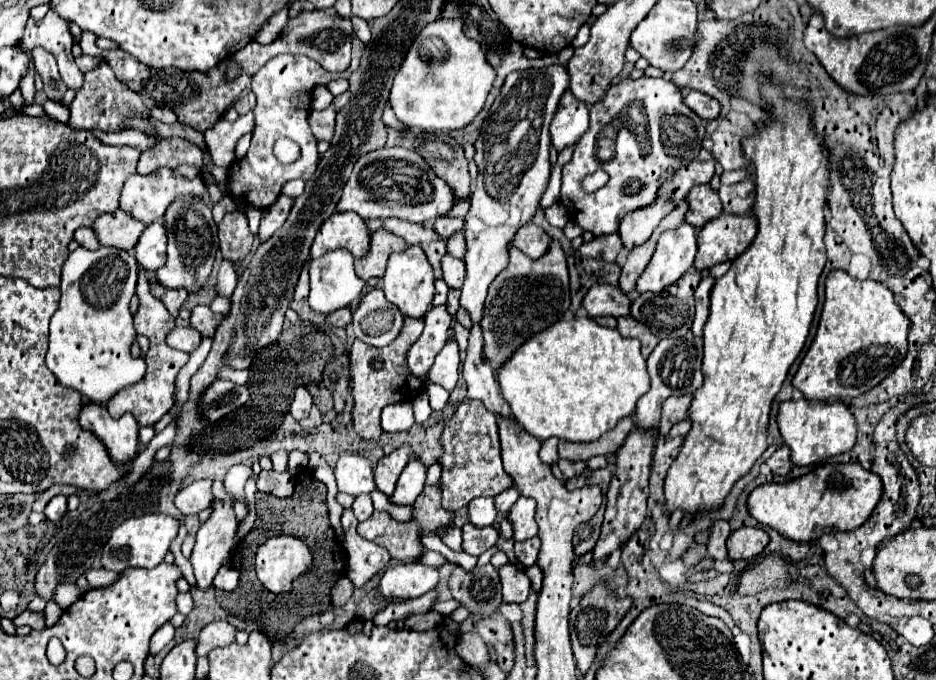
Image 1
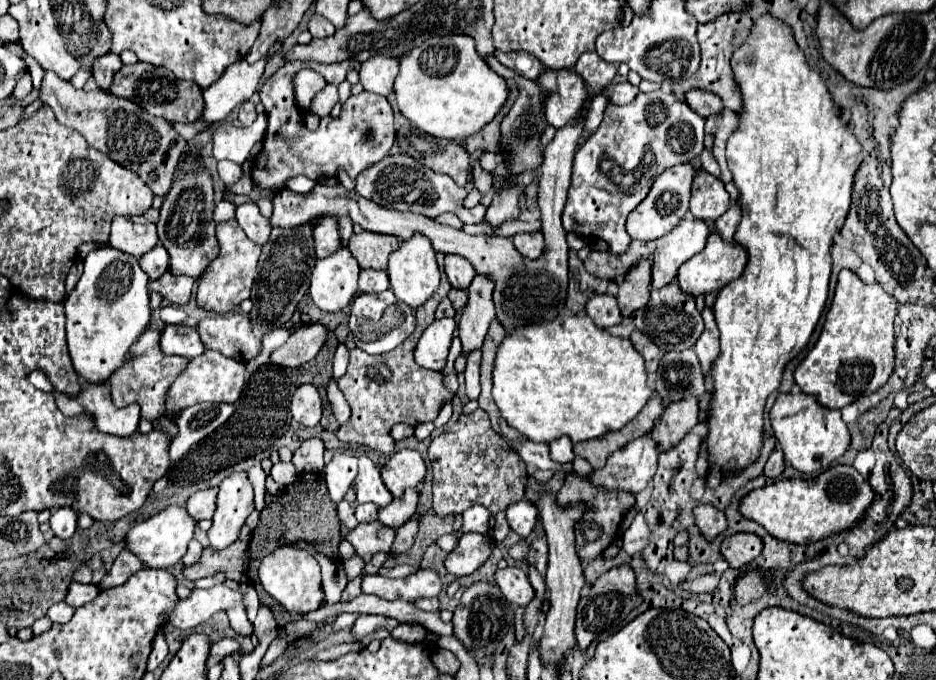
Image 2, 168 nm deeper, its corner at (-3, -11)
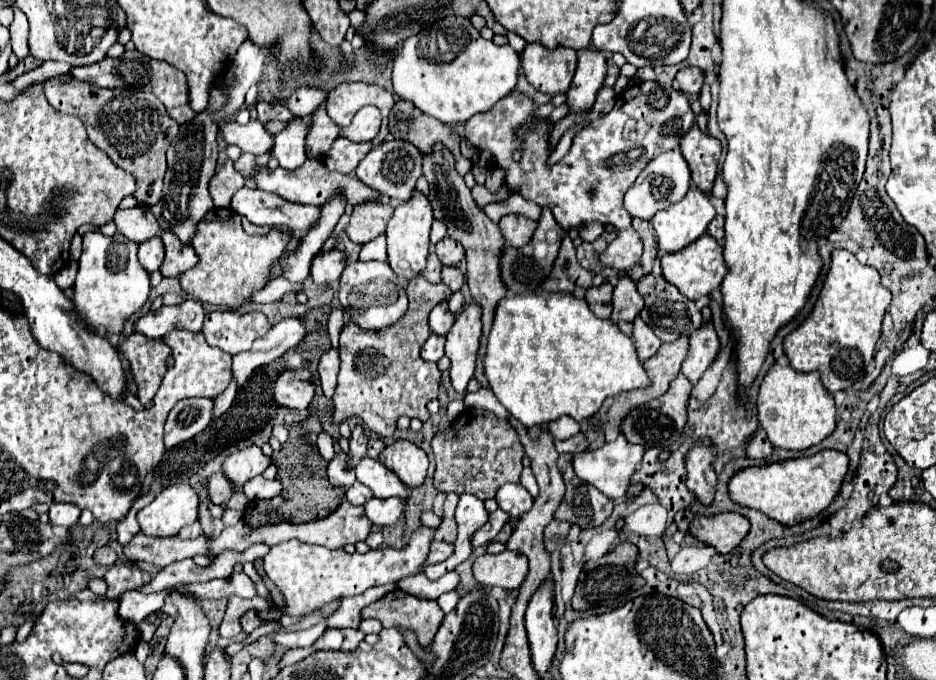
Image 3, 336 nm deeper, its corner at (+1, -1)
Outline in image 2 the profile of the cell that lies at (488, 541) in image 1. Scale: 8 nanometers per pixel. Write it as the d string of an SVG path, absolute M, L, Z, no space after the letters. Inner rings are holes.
M465 533L461 535L455 551L451 551L445 559L445 567L451 575L463 577L471 575L477 567L481 567L491 555L491 537Z

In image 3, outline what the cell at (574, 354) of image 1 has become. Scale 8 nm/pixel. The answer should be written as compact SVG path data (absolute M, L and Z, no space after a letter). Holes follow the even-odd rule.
M551 293L549 297L505 297L497 305L485 355L485 375L499 403L525 427L547 425L563 415L581 423L583 419L593 417L607 397L651 387L651 379L637 359L631 337L627 337L613 321L595 317L585 299L565 293Z

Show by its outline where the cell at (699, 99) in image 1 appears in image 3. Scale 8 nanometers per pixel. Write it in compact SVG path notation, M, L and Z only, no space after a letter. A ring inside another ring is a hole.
M683 67L677 73L677 83L681 85L681 91L687 95L699 95L705 81L705 73L699 67Z

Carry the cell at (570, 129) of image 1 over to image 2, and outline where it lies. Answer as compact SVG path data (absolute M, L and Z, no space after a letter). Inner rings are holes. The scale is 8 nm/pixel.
M543 69L537 83L547 91L547 99L543 99L545 117L557 129L575 119L587 103L583 77L571 69Z

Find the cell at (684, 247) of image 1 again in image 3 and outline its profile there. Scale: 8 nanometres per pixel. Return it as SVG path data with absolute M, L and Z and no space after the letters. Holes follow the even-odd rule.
M691 187L683 201L675 203L671 209L659 211L651 219L659 255L677 253L689 247L707 231L713 217L715 209L709 203L709 195L703 195L697 187Z

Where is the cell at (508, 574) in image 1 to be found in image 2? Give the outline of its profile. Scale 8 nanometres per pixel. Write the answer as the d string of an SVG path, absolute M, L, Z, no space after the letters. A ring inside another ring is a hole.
M505 567L495 571L495 583L499 585L509 603L527 607L527 603L533 599L533 587L521 567Z

